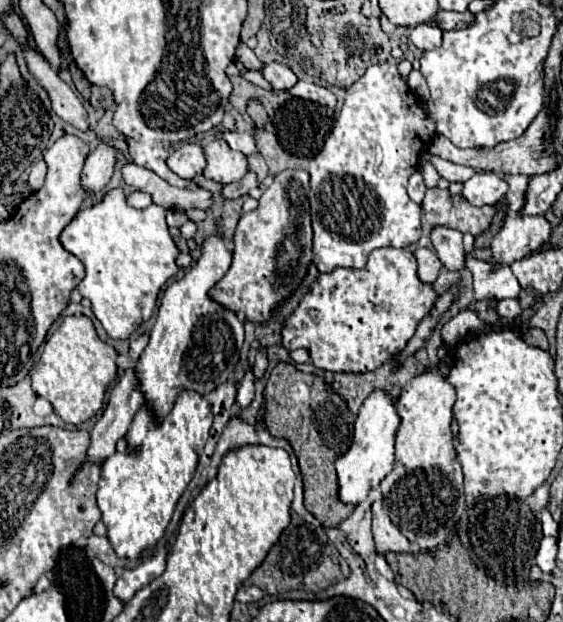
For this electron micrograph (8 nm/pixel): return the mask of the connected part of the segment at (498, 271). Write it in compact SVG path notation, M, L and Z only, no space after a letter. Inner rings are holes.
M467 232L465 234L465 250L467 250L467 268L473 274L473 302L483 300L483 298L495 298L495 300L503 300L503 298L517 298L519 296L519 282L513 276L511 268L493 268L487 262L475 260L471 258L471 250L473 250L473 236Z

